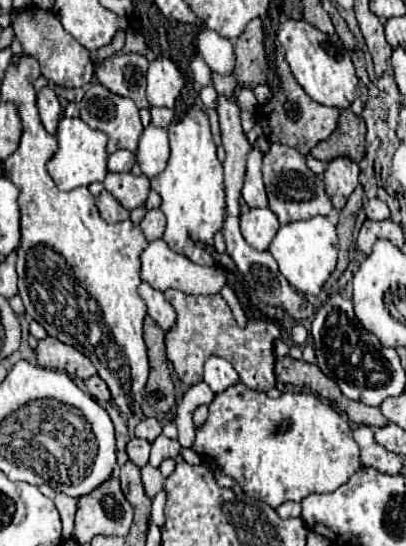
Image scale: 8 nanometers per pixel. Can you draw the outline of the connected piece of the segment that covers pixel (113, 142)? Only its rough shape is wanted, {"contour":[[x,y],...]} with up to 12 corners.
{"contour":[[90,85],[80,119],[104,131],[108,153],[136,151],[140,113],[132,99]]}

